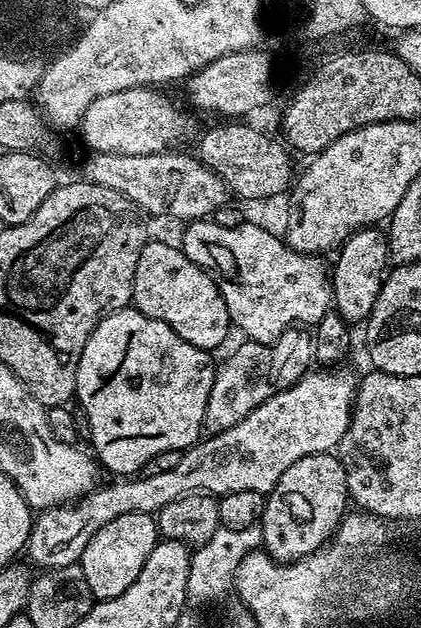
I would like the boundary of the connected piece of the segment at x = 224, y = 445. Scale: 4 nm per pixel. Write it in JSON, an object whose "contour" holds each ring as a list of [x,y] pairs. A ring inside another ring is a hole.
{"contour":[[[341,365],[336,369],[313,369],[308,375],[302,376],[297,383],[286,391],[263,401],[258,408],[247,414],[237,425],[225,432],[210,434],[193,444],[182,454],[179,465],[167,473],[155,473],[155,477],[125,477],[113,481],[107,487],[98,486],[96,490],[73,502],[61,506],[47,508],[33,520],[33,528],[27,544],[28,562],[37,569],[62,567],[80,560],[83,549],[87,549],[87,541],[107,525],[107,521],[115,521],[115,517],[123,517],[123,513],[143,513],[153,515],[163,509],[163,505],[171,505],[184,495],[211,495],[220,497],[227,493],[243,493],[244,491],[259,491],[268,493],[273,486],[303,457],[324,455],[332,452],[341,444],[343,433],[347,433],[349,422],[353,420],[353,405],[357,398],[358,376],[348,371],[348,366]]]}

